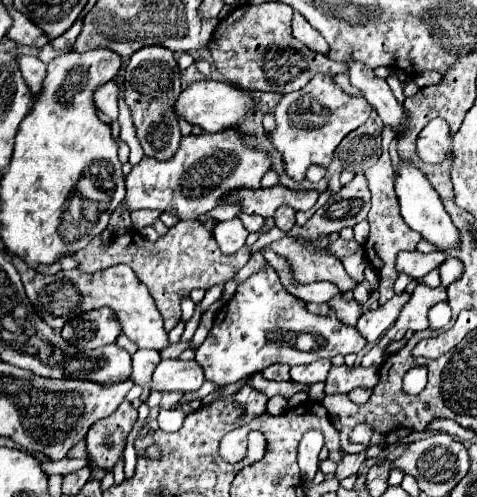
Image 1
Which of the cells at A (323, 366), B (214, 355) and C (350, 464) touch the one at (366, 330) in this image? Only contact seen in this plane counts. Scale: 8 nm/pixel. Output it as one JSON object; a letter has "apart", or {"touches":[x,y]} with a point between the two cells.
{"A":"apart","B":{"touches":[360,334]},"C":"apart"}

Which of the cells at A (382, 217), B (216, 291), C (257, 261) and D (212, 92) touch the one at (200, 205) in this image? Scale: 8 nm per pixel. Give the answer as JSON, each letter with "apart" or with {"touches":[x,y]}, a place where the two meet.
{"A":"apart","B":"apart","C":"apart","D":{"touches":[218,131]}}

